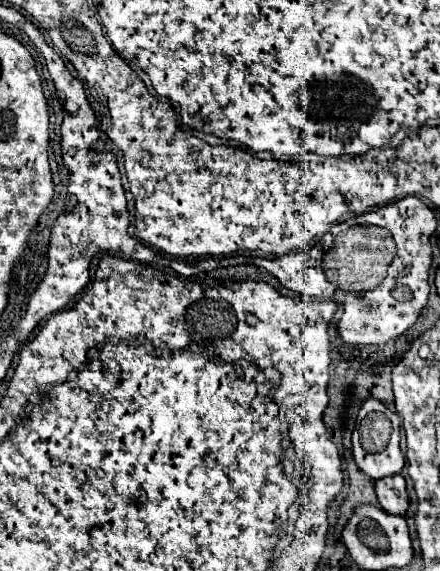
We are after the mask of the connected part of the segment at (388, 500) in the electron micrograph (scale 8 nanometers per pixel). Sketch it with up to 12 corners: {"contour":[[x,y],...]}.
{"contour":[[403,476],[375,484],[379,506],[405,516],[409,496]]}

